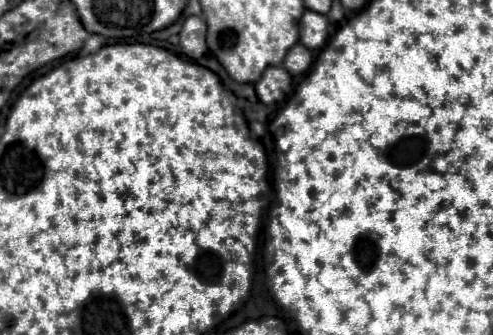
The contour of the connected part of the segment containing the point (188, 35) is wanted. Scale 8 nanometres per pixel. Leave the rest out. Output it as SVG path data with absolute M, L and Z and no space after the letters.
M199 16L185 18L179 33L179 45L183 54L187 54L193 60L199 60L207 52L205 36L207 36L207 24L203 18Z

